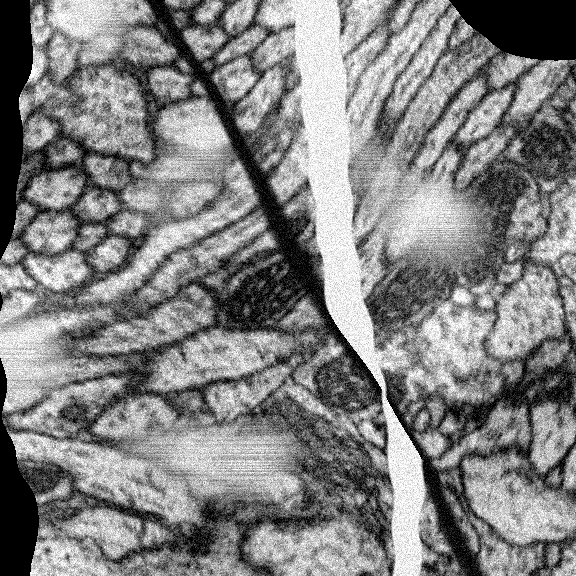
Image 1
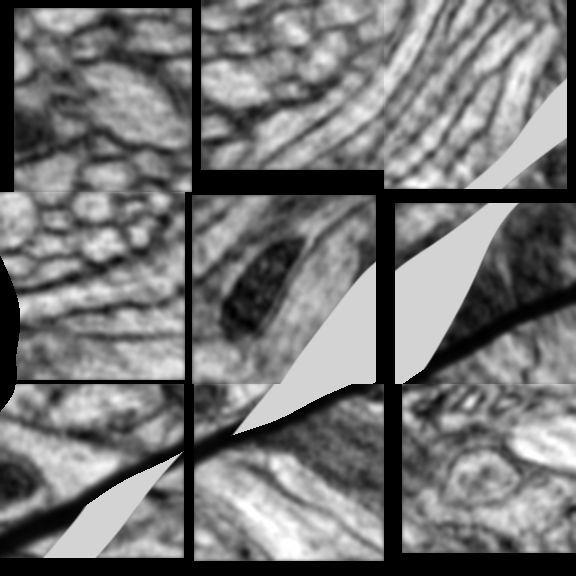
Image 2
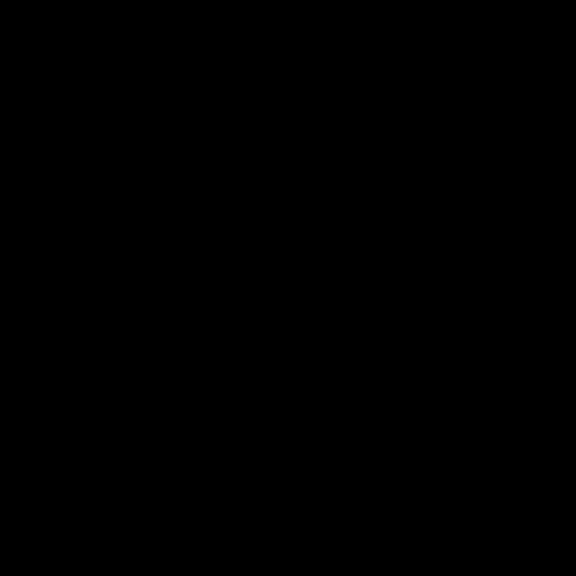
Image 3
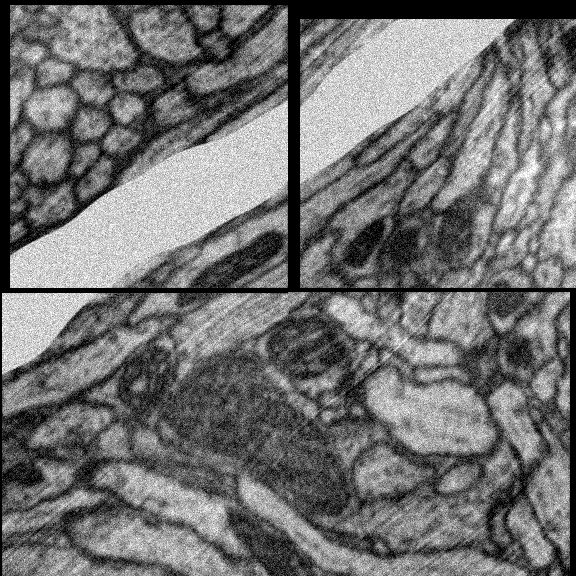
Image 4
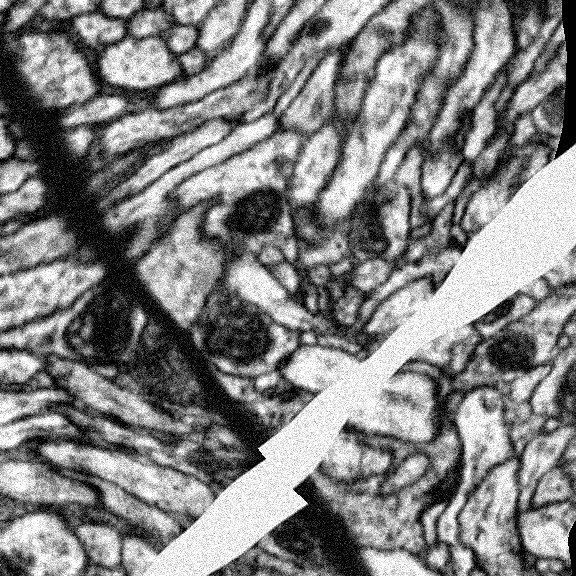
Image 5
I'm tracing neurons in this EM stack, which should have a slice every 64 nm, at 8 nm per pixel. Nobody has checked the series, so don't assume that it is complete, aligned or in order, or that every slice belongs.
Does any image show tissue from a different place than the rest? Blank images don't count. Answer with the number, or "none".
none

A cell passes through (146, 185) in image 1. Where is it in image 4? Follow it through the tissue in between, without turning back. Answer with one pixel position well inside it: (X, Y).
(125, 108)

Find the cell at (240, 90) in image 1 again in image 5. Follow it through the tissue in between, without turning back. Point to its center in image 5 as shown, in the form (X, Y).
(190, 2)

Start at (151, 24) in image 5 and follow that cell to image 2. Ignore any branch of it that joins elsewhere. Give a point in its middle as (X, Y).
(249, 42)

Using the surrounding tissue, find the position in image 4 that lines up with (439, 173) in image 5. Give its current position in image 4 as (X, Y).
(517, 204)

